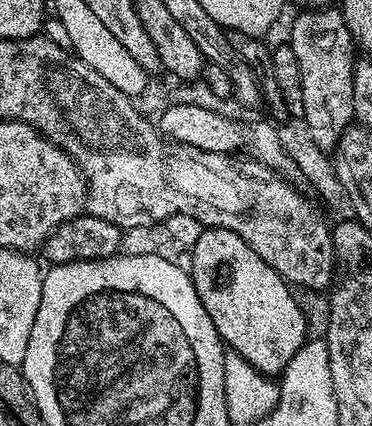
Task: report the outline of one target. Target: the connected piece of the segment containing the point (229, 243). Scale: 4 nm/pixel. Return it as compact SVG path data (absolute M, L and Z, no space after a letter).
M204 228L196 244L189 249L189 256L191 256L189 275L193 283L195 283L197 294L205 306L205 310L209 314L213 326L219 331L219 339L223 341L224 345L226 345L230 351L241 354L241 358L245 358L251 362L257 370L261 370L268 374L282 373L287 363L297 354L297 350L302 347L304 341L306 341L309 336L309 333L307 333L307 316L303 313L302 306L295 301L294 294L296 295L296 293L293 291L292 285L283 280L281 274L277 274L277 270L273 270L273 266L269 266L269 262L265 262L265 258L261 258L261 254L257 254L257 250L253 250L242 238L240 238L240 236L233 234L233 230L225 230L224 228Z

